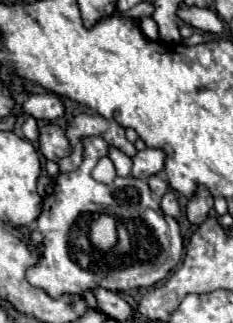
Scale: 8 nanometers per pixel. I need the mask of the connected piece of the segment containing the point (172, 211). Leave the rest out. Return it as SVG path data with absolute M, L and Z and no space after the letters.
M167 191L163 197L161 197L161 211L165 213L165 215L171 215L171 217L179 217L179 203L177 203L177 197L175 197L175 193L173 191Z

